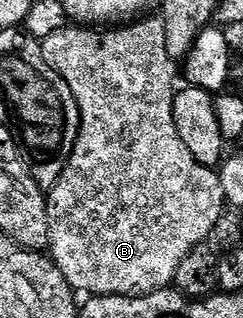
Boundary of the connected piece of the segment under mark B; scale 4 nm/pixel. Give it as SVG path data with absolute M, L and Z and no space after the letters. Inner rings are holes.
M141 18L136 22L126 23L124 26L113 26L108 30L94 30L89 26L70 26L59 30L59 34L51 34L51 38L41 41L41 49L47 58L47 62L51 64L56 72L63 78L63 82L67 82L67 86L71 86L71 94L75 94L75 102L79 106L79 114L81 115L81 129L77 135L75 142L75 150L69 159L69 165L63 170L63 174L55 182L55 186L48 189L47 203L49 205L49 247L51 258L59 266L59 270L63 274L63 278L67 278L67 282L73 287L74 293L82 294L81 292L89 292L90 297L95 296L145 296L149 292L157 292L160 288L167 288L173 284L175 274L179 270L179 262L183 262L183 258L187 258L187 254L191 254L191 250L195 250L200 244L206 243L210 238L209 235L213 232L213 227L221 220L221 215L227 211L227 203L221 185L219 175L214 169L203 166L199 162L195 162L195 157L192 156L191 150L187 150L187 146L183 143L183 138L179 138L179 130L175 130L175 114L173 113L173 98L175 95L175 87L173 88L173 68L174 61L169 59L167 54L167 34L165 33L164 19L145 20L149 18Z

